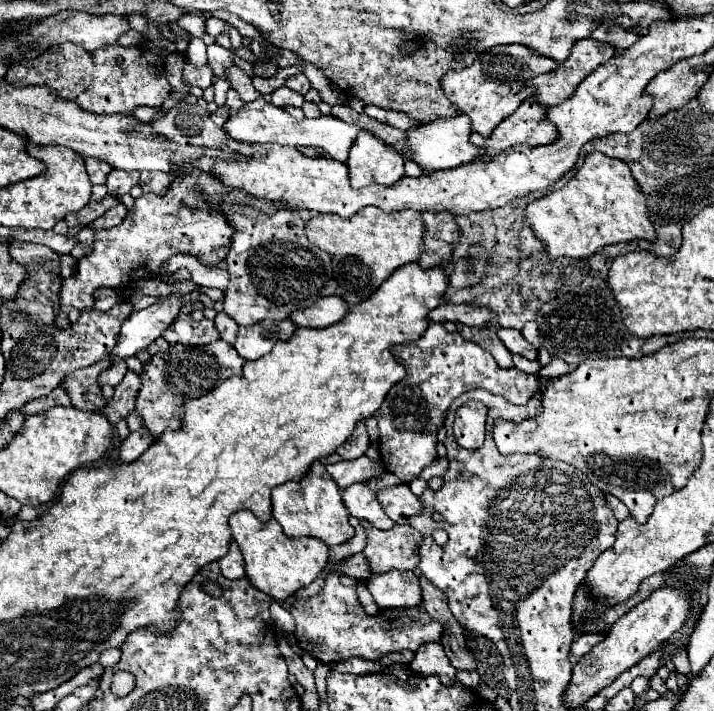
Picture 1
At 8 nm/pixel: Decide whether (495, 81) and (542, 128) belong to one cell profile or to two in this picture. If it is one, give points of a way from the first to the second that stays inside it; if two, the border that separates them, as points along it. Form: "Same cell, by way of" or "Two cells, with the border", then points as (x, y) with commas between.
Two cells, with the border (472, 131), (478, 132), (483, 138), (488, 138), (505, 118), (510, 118), (511, 114), (527, 98), (532, 97)

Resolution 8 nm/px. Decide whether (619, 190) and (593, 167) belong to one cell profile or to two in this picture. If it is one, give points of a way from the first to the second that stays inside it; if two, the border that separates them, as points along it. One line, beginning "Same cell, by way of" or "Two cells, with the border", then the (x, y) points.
Same cell, by way of (612, 179)

